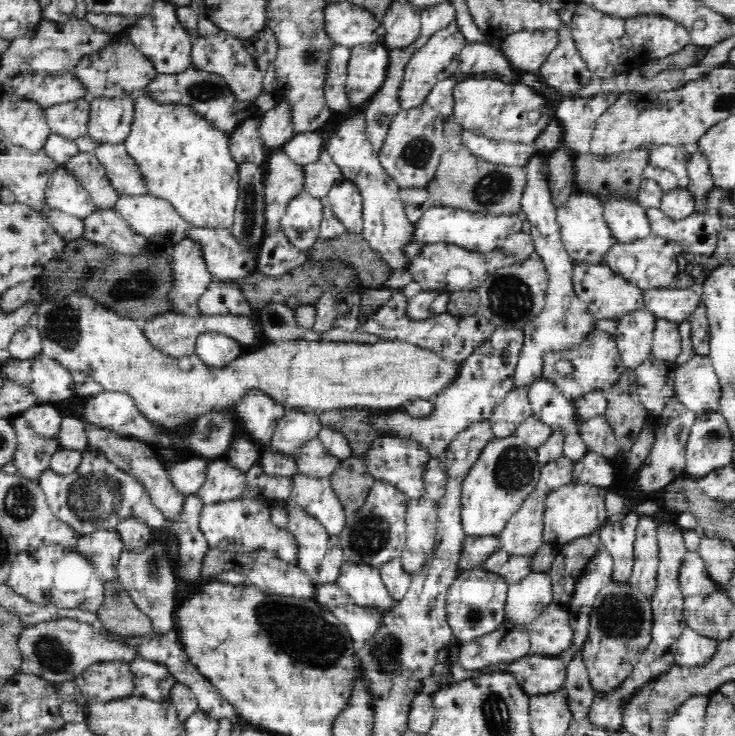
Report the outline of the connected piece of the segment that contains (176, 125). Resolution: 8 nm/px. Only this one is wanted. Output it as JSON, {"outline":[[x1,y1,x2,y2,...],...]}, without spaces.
{"outline":[[136,93,136,114,134,122,131,126,131,131,125,137,124,143,130,156,136,161,140,173,142,173,145,185,146,194,162,199,170,203,170,207,174,207,174,211,180,215,180,218,185,223,188,223,190,227,194,228,208,228,214,230,226,230,231,229,235,223,235,212,239,199,239,162,232,156,230,148,230,137,224,131,219,131,217,128,212,127,212,124,202,116,198,115,196,111,190,109,190,107,180,105,158,105,158,103,148,99,143,93]]}

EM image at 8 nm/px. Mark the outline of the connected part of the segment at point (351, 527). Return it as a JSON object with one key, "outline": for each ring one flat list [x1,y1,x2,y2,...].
{"outline":[[374,481,364,504,345,516,344,528,338,534,338,543,346,563,370,565,379,569,392,560,401,559,406,551,407,502,409,496,382,481]]}

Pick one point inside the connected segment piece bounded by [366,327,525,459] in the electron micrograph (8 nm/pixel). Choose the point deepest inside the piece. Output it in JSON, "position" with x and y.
{"position":[486,377]}

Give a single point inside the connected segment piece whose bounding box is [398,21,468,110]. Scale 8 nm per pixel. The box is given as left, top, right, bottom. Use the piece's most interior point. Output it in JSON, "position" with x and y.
{"position":[438,58]}

